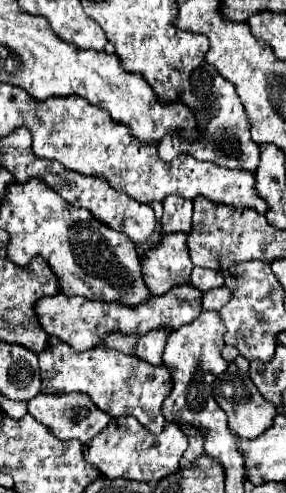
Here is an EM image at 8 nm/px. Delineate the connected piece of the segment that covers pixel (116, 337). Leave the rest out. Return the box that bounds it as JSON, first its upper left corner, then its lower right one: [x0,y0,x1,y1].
[105,333,139,355]

